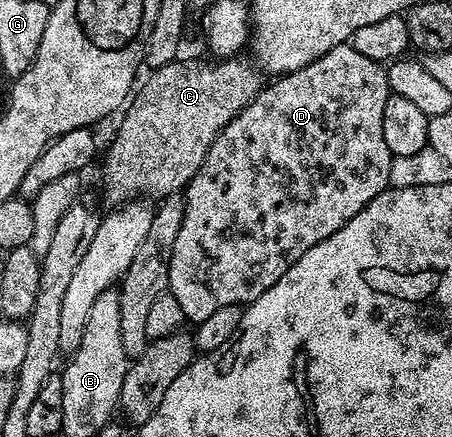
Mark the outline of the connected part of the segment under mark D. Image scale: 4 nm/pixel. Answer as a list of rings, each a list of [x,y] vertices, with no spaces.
[[[351,44],[333,46],[331,52],[319,56],[319,60],[290,74],[282,74],[270,82],[273,83],[270,86],[268,83],[259,92],[259,96],[255,96],[255,100],[247,104],[247,108],[240,110],[221,129],[219,136],[211,144],[199,172],[195,172],[195,176],[183,191],[185,199],[183,225],[180,226],[179,236],[175,236],[173,248],[169,252],[168,293],[173,294],[175,300],[179,300],[186,319],[193,324],[207,320],[207,316],[211,316],[211,312],[219,312],[219,308],[244,307],[259,296],[263,296],[263,292],[267,292],[271,284],[281,279],[287,272],[287,268],[291,268],[291,264],[295,264],[295,260],[303,256],[303,252],[327,240],[327,236],[343,228],[343,224],[347,224],[347,220],[351,220],[351,216],[355,216],[372,198],[390,189],[389,177],[395,155],[387,148],[387,140],[383,140],[383,108],[387,108],[391,91],[389,75],[382,63],[363,56],[363,52],[355,52]]]

